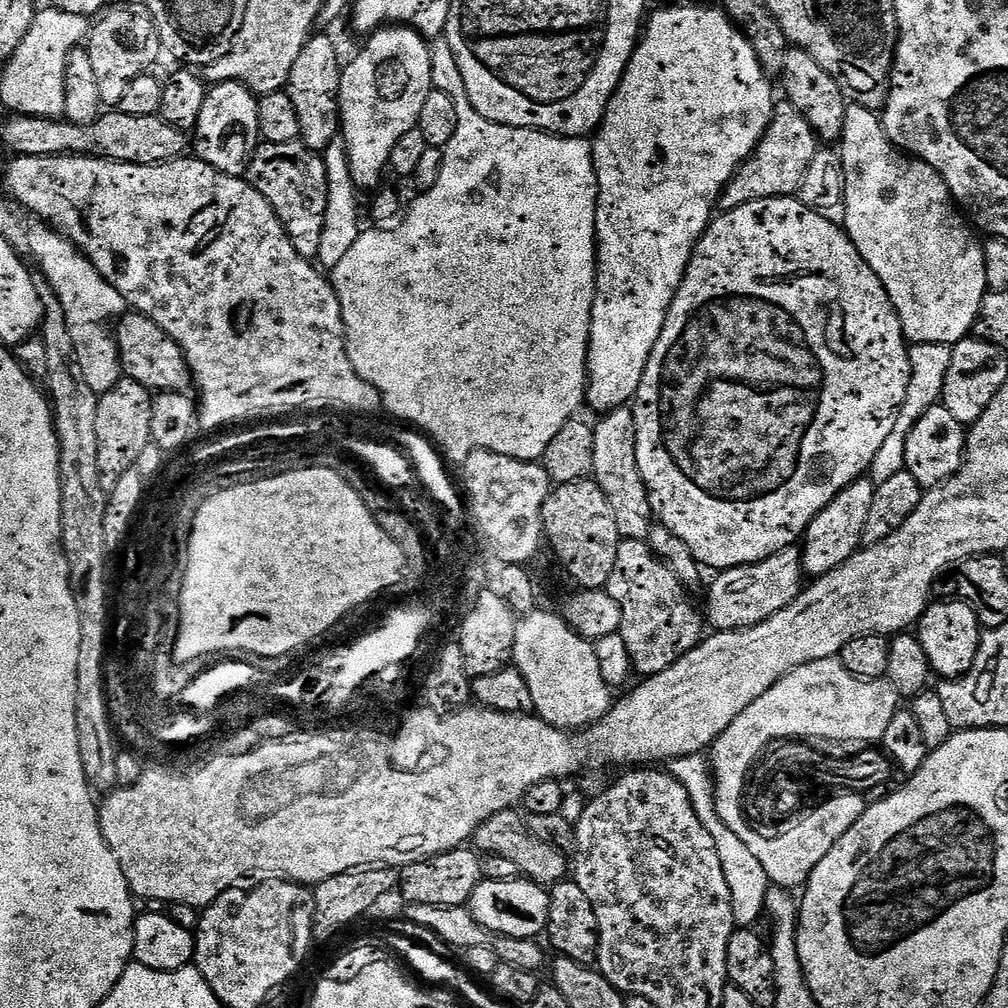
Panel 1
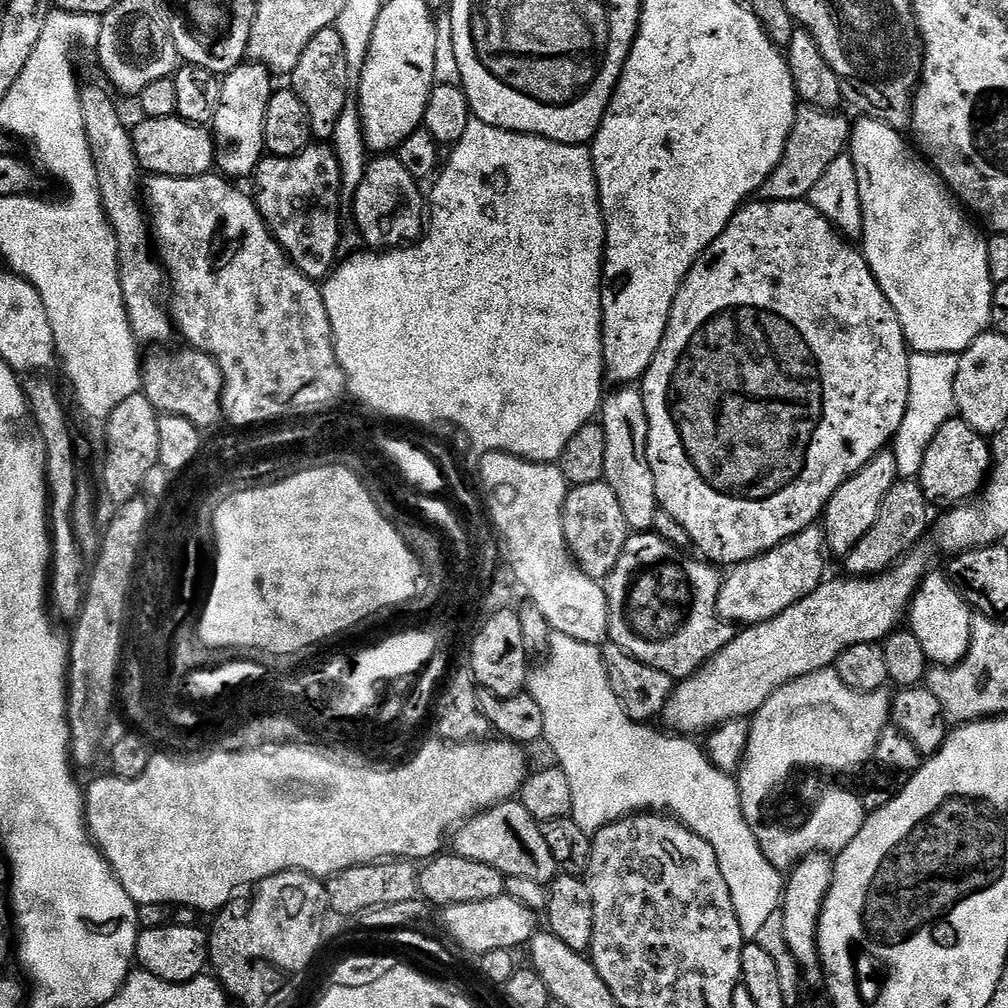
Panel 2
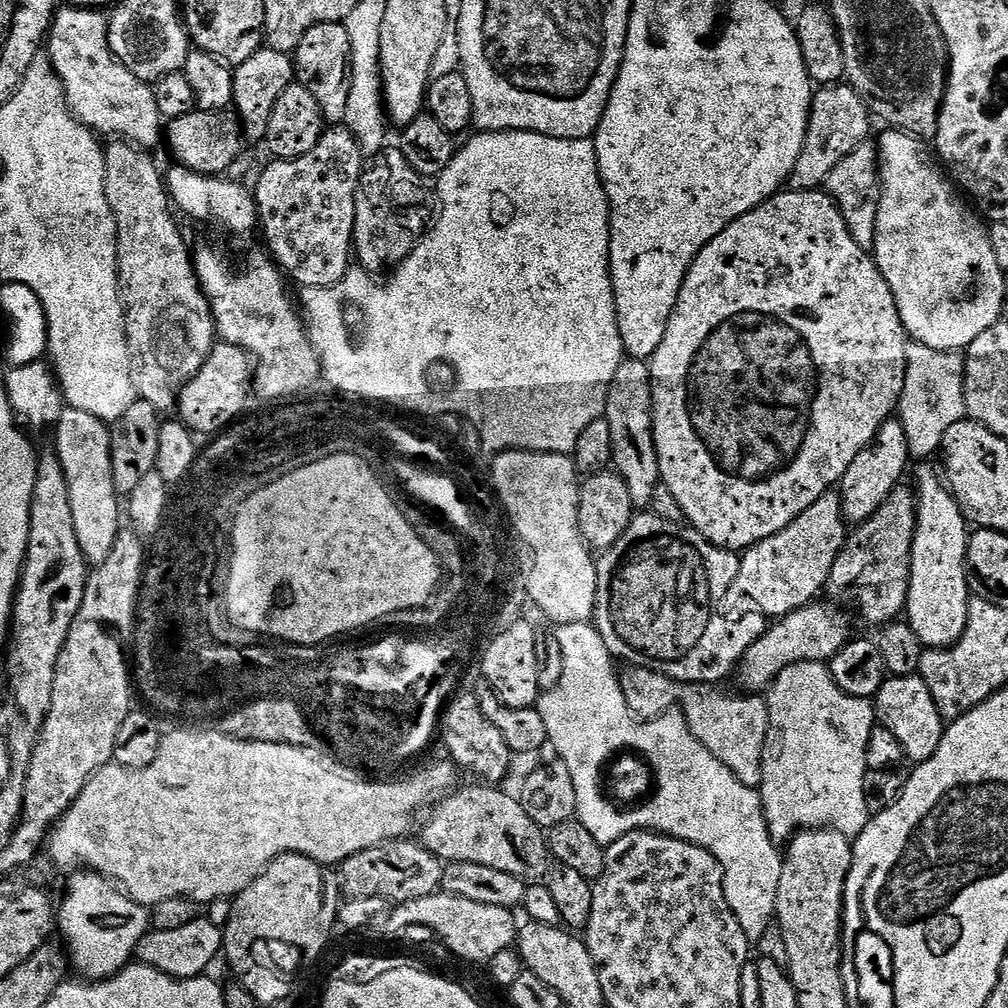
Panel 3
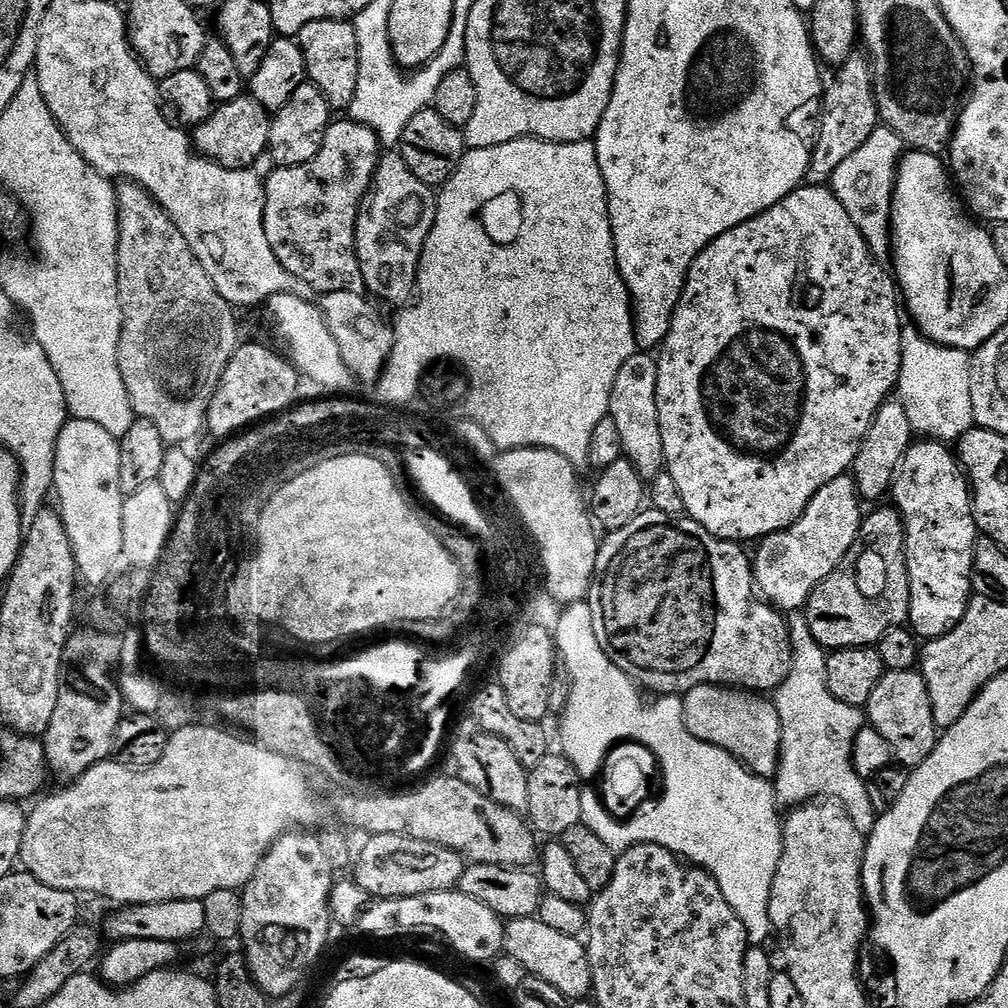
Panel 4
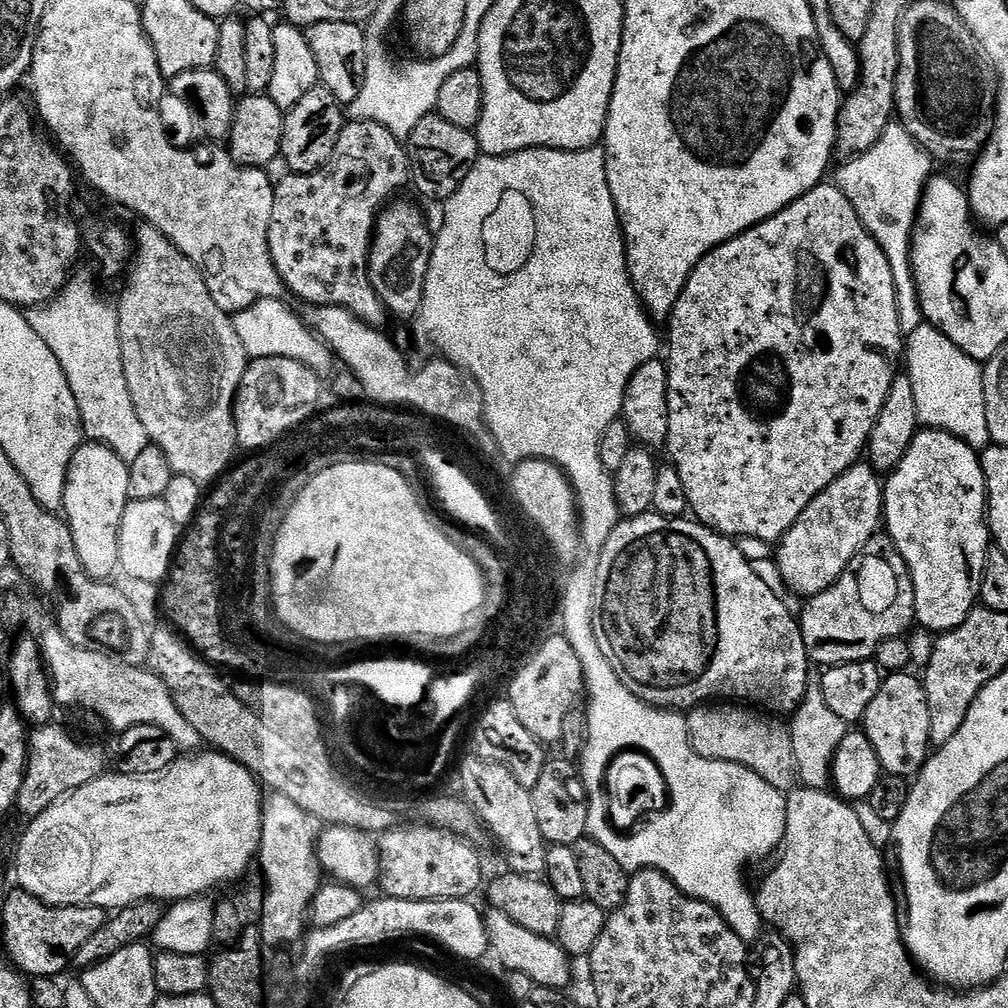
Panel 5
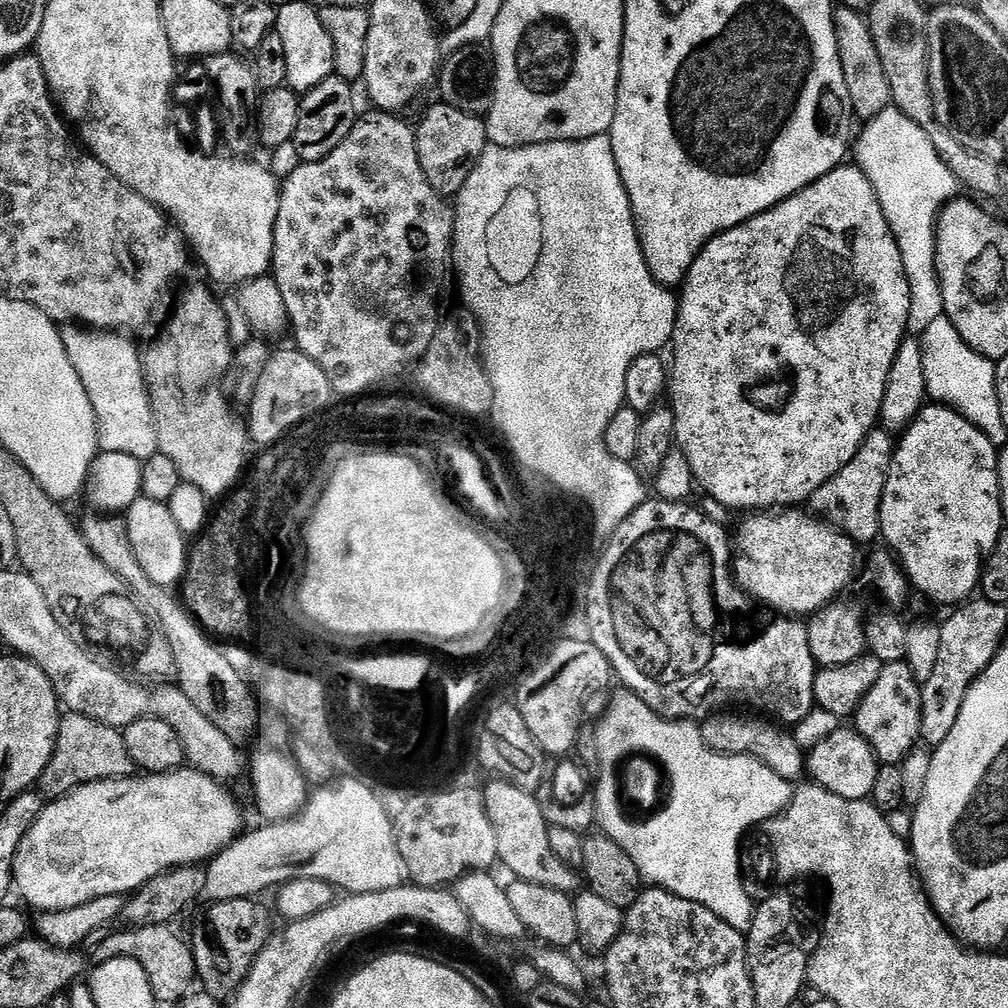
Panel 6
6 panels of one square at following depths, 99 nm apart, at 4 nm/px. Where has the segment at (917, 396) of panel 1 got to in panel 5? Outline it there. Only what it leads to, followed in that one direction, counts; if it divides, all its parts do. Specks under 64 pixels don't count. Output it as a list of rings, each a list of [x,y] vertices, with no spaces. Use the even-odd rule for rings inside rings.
[[[920,322],[920,325],[909,336],[907,333],[906,360],[907,356],[906,374],[912,383],[917,421],[929,429],[948,432],[971,444],[977,450],[989,447],[990,437],[984,402],[984,370],[981,361],[974,359],[973,356],[968,356],[945,332],[940,331],[935,324],[927,322]]]

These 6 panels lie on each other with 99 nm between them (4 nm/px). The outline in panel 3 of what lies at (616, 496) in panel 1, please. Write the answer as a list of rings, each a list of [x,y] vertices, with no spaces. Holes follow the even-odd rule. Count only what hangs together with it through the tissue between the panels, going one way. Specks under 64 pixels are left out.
[[[625,358],[620,363],[618,374],[614,374],[614,382],[608,388],[603,419],[610,426],[611,467],[626,482],[633,505],[647,509],[644,507],[655,498],[656,487],[659,489],[662,481],[652,433],[652,373],[645,361]]]

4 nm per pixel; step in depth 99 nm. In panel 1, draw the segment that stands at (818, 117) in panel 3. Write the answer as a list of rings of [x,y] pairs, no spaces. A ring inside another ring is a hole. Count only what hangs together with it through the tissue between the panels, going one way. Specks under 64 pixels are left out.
[[[777,103],[766,134],[760,140],[754,155],[741,168],[737,168],[736,177],[724,187],[724,193],[718,201],[719,207],[724,212],[729,212],[746,202],[762,198],[796,196],[817,151],[818,141],[810,122],[806,122],[806,118],[802,118],[802,114],[798,114],[792,104]]]

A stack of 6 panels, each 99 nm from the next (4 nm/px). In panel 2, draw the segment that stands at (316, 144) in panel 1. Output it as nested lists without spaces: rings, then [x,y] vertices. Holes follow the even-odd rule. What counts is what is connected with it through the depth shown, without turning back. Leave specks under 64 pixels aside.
[[[335,26],[326,30],[318,30],[314,38],[310,38],[310,46],[302,50],[302,58],[298,58],[298,66],[290,74],[292,91],[302,98],[302,106],[306,106],[306,114],[310,114],[310,130],[313,137],[320,142],[333,139],[342,115],[350,97],[350,85],[347,80],[346,47]]]

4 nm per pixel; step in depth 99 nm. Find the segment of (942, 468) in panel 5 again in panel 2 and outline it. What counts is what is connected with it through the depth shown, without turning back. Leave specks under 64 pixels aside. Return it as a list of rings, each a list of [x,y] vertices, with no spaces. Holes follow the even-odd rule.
[[[929,571],[921,580],[906,620],[912,623],[909,624],[910,631],[918,638],[918,642],[922,642],[922,650],[926,650],[929,661],[936,666],[951,666],[957,664],[968,652],[972,641],[974,612],[952,585],[951,579],[943,571],[940,572]]]

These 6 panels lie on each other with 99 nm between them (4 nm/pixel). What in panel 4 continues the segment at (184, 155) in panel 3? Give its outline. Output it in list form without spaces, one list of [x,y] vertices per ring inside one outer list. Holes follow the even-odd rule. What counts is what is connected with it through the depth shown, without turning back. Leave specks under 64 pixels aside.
[[[245,94],[234,98],[234,102],[213,107],[210,118],[194,129],[190,139],[199,155],[226,170],[251,169],[268,151],[271,125],[270,113],[252,95]]]

